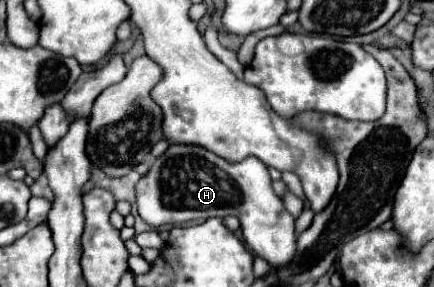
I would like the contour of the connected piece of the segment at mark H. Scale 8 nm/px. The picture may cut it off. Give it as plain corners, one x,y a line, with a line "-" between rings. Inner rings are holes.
169,145
167,151
155,159
147,175
139,179
135,199
141,219
151,227
235,215
241,221
247,247
273,269
287,267
295,255
295,219
285,211
283,201
275,197
267,165
257,157
227,163
215,157
215,153
195,145

